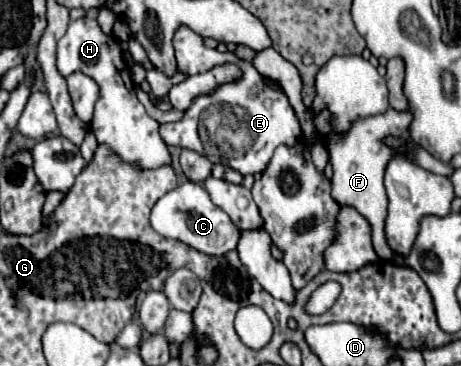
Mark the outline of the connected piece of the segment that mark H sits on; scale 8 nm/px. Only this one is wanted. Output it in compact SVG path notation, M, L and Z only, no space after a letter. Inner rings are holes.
M84 16L68 24L66 34L58 40L58 72L64 78L74 72L84 72L100 86L100 102L96 102L94 120L90 124L90 130L100 144L108 144L124 162L138 168L158 168L162 164L170 164L170 152L158 130L160 124L150 118L138 102L118 40L114 36L106 36L96 20Z

